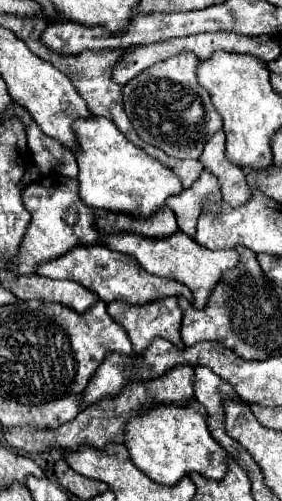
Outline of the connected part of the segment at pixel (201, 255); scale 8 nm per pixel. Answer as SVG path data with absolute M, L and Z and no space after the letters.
M178 231L174 237L166 237L166 241L142 241L140 237L130 237L130 233L120 233L118 237L110 237L110 241L106 241L106 247L112 251L130 255L132 259L136 259L142 265L142 269L146 269L152 275L170 277L178 283L184 283L194 295L196 309L206 307L210 293L214 291L214 287L218 285L218 281L222 279L222 275L226 271L242 265L240 253L236 253L236 249L232 249L232 251L230 249L228 251L198 249L198 245L194 245L194 241L190 241L190 237L182 231Z

